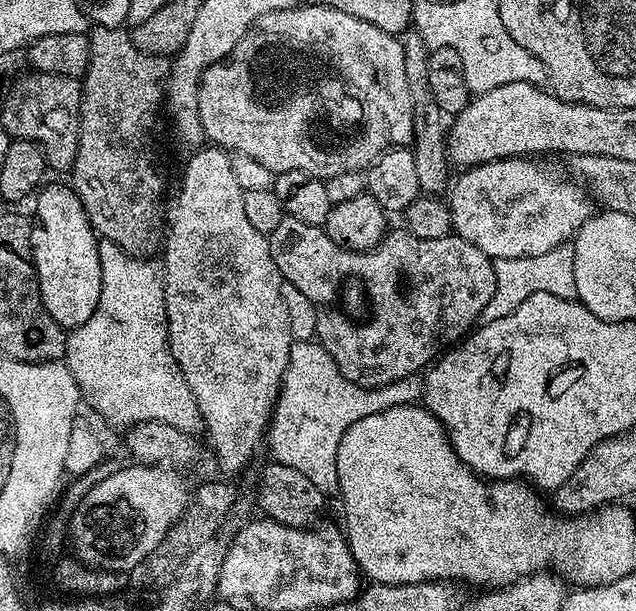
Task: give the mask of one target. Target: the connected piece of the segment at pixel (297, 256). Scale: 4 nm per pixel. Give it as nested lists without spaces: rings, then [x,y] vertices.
[[[287,214],[282,218],[282,222],[278,222],[278,226],[274,226],[272,232],[267,233],[270,254],[274,258],[276,269],[280,271],[281,277],[287,283],[298,286],[298,290],[302,290],[302,294],[306,294],[306,298],[310,298],[310,302],[314,302],[318,314],[315,339],[327,350],[330,358],[334,358],[334,362],[340,368],[343,376],[352,384],[357,384],[359,388],[380,388],[383,384],[389,384],[407,376],[415,376],[421,370],[427,369],[441,353],[453,347],[457,341],[473,331],[474,325],[480,320],[482,310],[486,310],[486,302],[490,302],[496,289],[495,263],[492,257],[482,254],[482,250],[478,250],[478,246],[466,242],[455,234],[446,238],[414,238],[414,234],[410,234],[406,230],[399,231],[389,231],[385,235],[384,241],[377,248],[371,248],[368,252],[346,250],[342,246],[330,242],[323,227],[298,222],[298,218]]]

